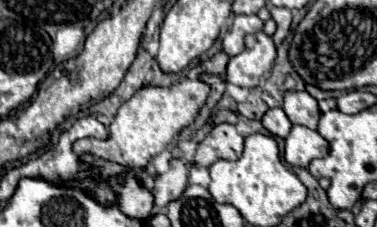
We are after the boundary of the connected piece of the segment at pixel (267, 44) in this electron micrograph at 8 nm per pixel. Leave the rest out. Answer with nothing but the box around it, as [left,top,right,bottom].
[226,32,276,88]

